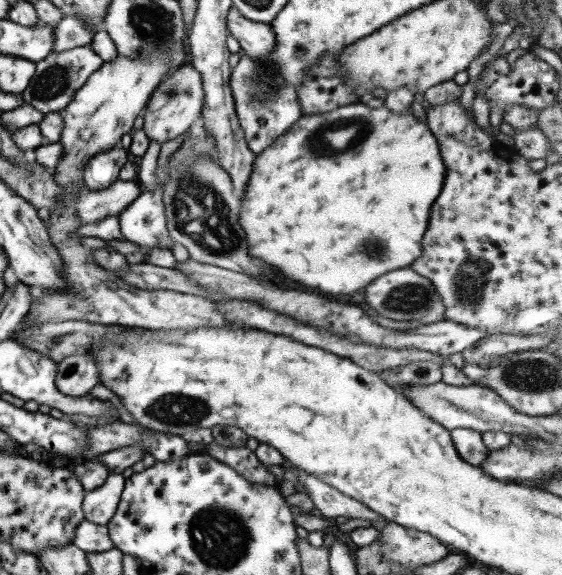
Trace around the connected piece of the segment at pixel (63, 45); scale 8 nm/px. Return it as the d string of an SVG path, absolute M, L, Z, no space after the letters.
M64 17L54 28L55 46L53 53L65 52L81 46L89 46L97 28L87 21L75 17Z

